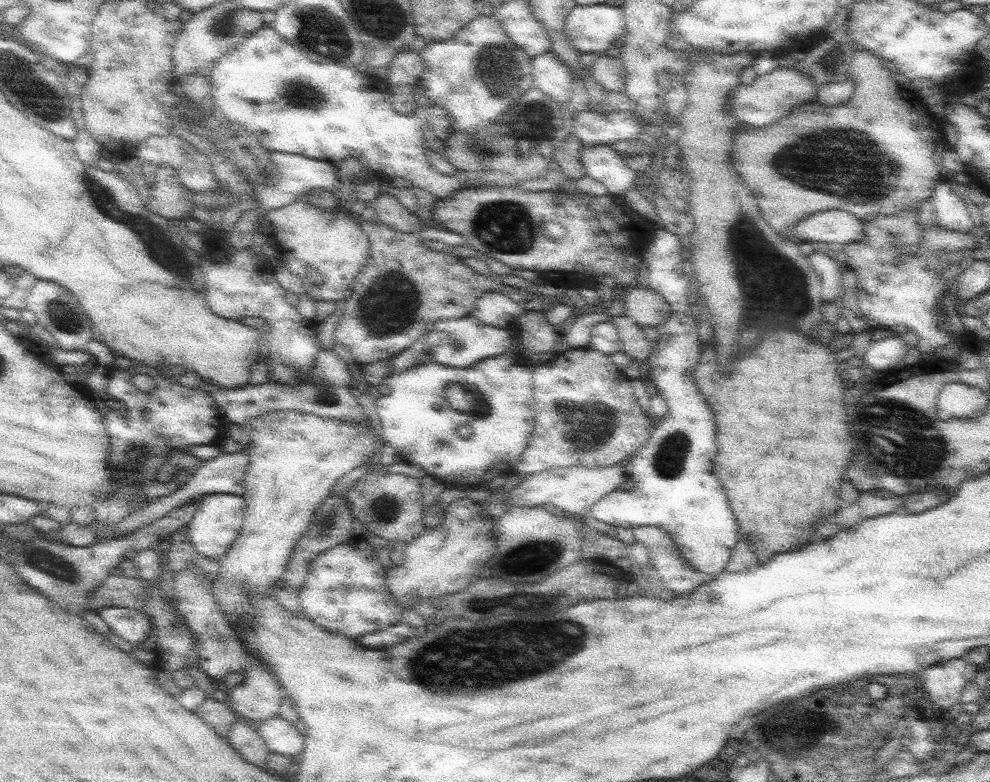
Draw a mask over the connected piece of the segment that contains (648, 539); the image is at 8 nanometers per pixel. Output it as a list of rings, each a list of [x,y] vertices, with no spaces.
[[[642,525],[633,528],[634,538],[648,548],[649,566],[657,572],[659,586],[669,586],[676,596],[690,594],[702,586],[708,578],[700,576],[689,562],[686,562],[673,543],[672,537],[654,525]]]

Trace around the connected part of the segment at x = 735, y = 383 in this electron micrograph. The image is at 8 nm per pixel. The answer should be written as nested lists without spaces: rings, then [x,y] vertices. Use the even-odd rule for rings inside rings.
[[[778,329],[776,332],[768,331],[760,341],[758,346],[744,356],[742,360],[736,359],[730,365],[730,373],[722,373],[720,371],[720,363],[718,363],[718,351],[716,351],[716,339],[713,337],[703,344],[703,350],[696,366],[694,376],[700,393],[704,395],[704,399],[708,405],[712,407],[717,424],[717,457],[714,462],[714,472],[722,484],[724,485],[727,497],[729,498],[731,507],[734,508],[741,536],[747,538],[751,544],[752,550],[757,554],[757,561],[760,564],[766,564],[768,560],[772,560],[776,554],[780,552],[790,552],[790,550],[798,550],[800,546],[808,544],[812,534],[814,534],[814,526],[819,522],[820,518],[826,518],[830,514],[834,514],[840,506],[838,506],[838,490],[842,484],[842,476],[848,470],[850,462],[852,462],[852,436],[850,436],[850,428],[848,428],[848,416],[844,410],[844,384],[843,378],[840,376],[839,363],[837,354],[829,349],[829,345],[815,342],[813,336],[808,337],[802,335],[800,331],[792,331],[788,329]]]

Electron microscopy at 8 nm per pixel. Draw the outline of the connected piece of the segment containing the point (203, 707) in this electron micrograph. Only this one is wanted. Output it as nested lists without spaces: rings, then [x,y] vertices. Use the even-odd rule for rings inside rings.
[[[210,695],[194,712],[224,738],[230,736],[232,725],[239,719],[231,705],[217,701],[213,695]]]

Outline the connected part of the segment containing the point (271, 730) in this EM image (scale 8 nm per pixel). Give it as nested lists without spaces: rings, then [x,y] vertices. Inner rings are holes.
[[[279,716],[256,725],[271,752],[294,756],[298,760],[305,747],[305,735],[300,734],[295,724]]]

